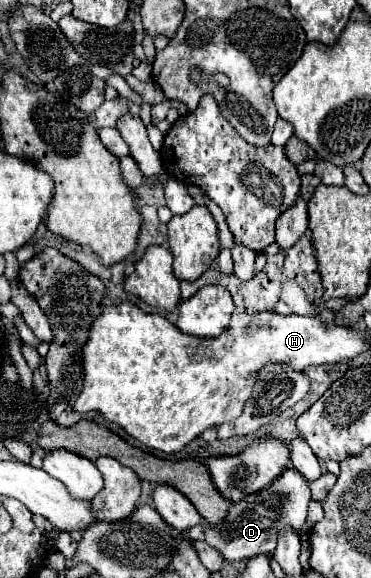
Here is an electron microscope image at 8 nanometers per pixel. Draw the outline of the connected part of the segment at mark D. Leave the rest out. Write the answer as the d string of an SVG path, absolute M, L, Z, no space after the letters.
M289 468L269 488L257 494L249 494L243 500L231 504L223 522L213 526L203 522L205 542L211 548L219 550L227 562L241 562L243 558L273 552L279 532L283 532L287 526L291 526L295 532L301 530L307 518L309 500L311 492L307 480L295 468Z

